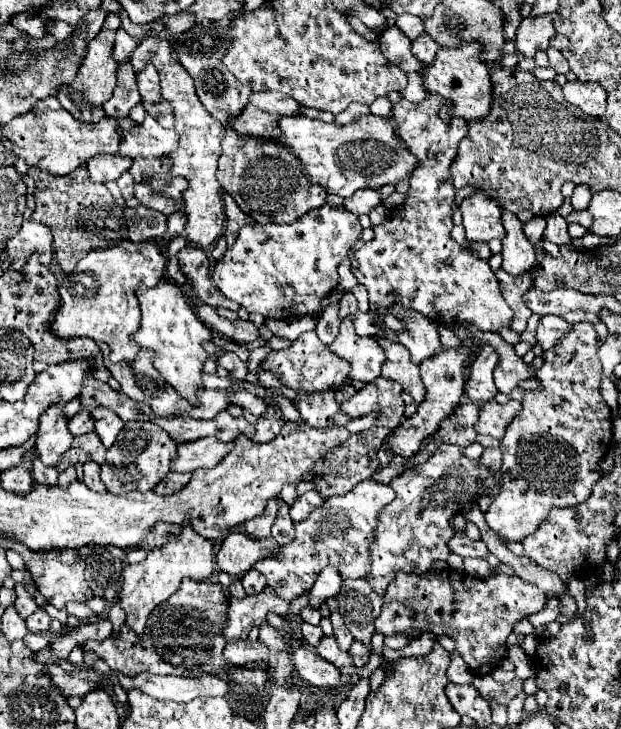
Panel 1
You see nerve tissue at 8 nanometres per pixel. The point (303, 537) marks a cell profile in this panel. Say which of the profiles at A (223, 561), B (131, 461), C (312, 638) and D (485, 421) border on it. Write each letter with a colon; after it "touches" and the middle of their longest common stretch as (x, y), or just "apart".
A: touches (268, 557)
B: apart
C: apart
D: apart

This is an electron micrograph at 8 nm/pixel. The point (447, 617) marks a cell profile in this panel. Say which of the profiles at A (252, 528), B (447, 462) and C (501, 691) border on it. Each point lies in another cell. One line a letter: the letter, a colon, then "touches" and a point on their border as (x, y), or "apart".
A: apart
B: touches (405, 573)
C: touches (482, 675)

